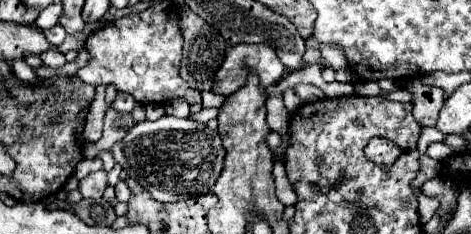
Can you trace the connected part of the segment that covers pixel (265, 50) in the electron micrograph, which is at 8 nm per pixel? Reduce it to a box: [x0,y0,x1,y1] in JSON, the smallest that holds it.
[211,44,283,96]

